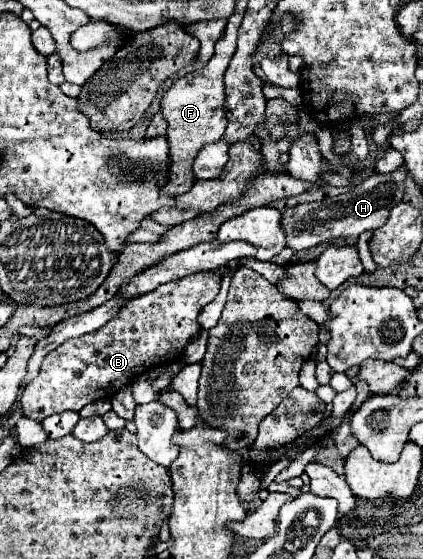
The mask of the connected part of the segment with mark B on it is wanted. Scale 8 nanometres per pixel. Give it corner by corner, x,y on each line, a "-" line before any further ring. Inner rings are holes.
219,270
197,272
177,282
161,284
157,290
145,296
131,298
131,302
127,302
117,316
101,326
101,330
65,340
45,356
39,376
25,386
19,400
23,414
41,422
57,412
79,412
93,400
111,398
117,390
131,384
137,374
143,374
157,364
177,360
181,354
185,354
187,344
201,330
197,318
203,306
215,300
219,288

